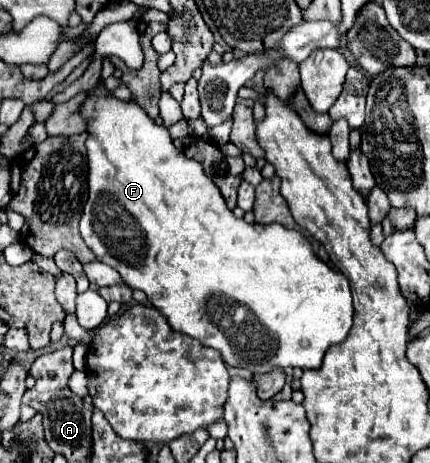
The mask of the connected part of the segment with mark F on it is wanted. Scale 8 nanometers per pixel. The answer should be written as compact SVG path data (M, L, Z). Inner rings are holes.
M103 84L87 92L87 100L81 106L81 114L89 120L89 138L87 138L87 158L89 158L89 200L85 204L83 216L81 216L81 236L85 244L95 252L97 260L109 264L115 268L123 282L131 288L143 290L147 294L147 300L151 306L155 306L171 324L171 330L187 334L191 338L197 338L203 346L215 348L221 352L225 364L235 368L247 368L251 374L269 374L273 370L285 370L285 368L301 368L301 370L317 370L323 362L323 356L331 344L343 342L351 330L353 324L353 298L351 298L351 284L349 280L339 272L329 268L325 262L321 262L313 250L311 244L303 238L301 232L289 230L277 222L273 224L247 224L243 218L235 218L235 214L225 206L225 200L221 198L221 192L217 190L215 182L205 176L201 164L197 160L187 158L181 150L173 146L173 140L169 132L147 118L145 110L133 102L117 100L113 94L109 94ZM237 308L245 308L243 318L235 318Z

